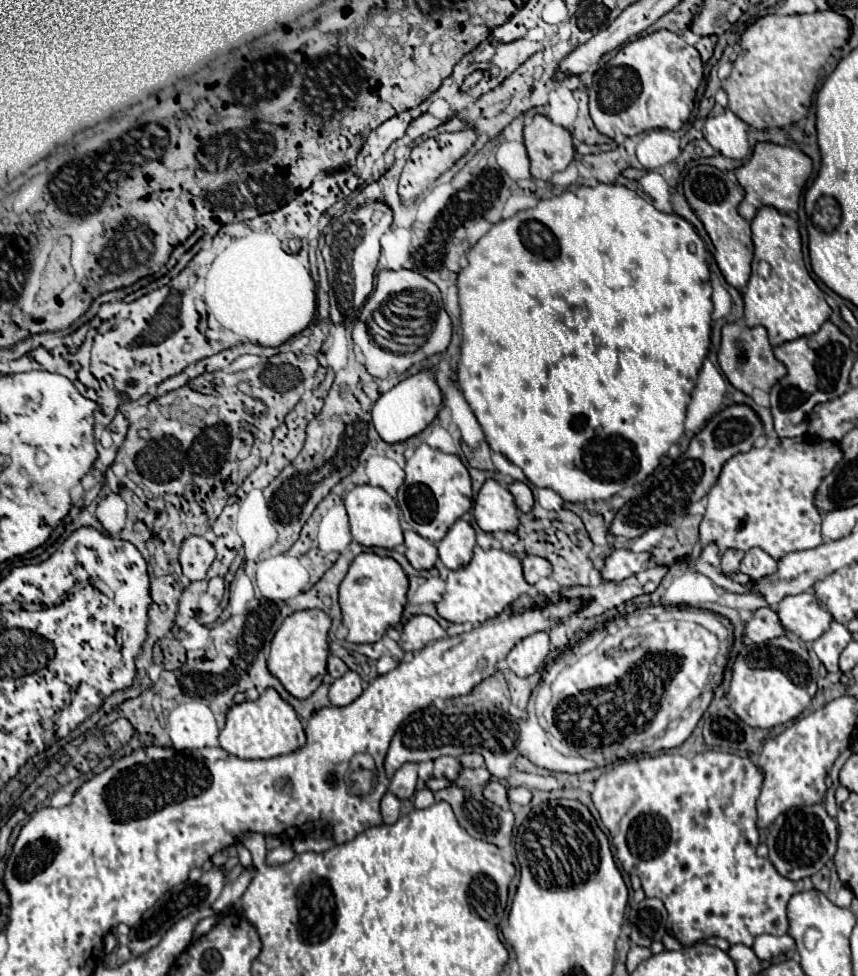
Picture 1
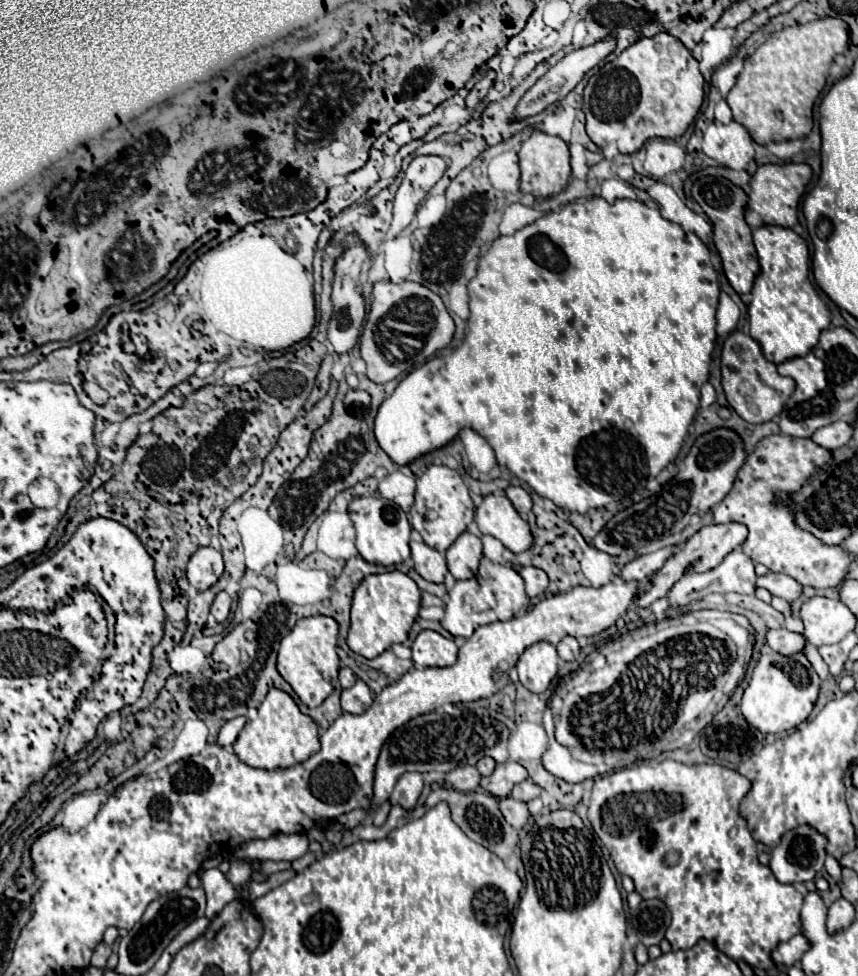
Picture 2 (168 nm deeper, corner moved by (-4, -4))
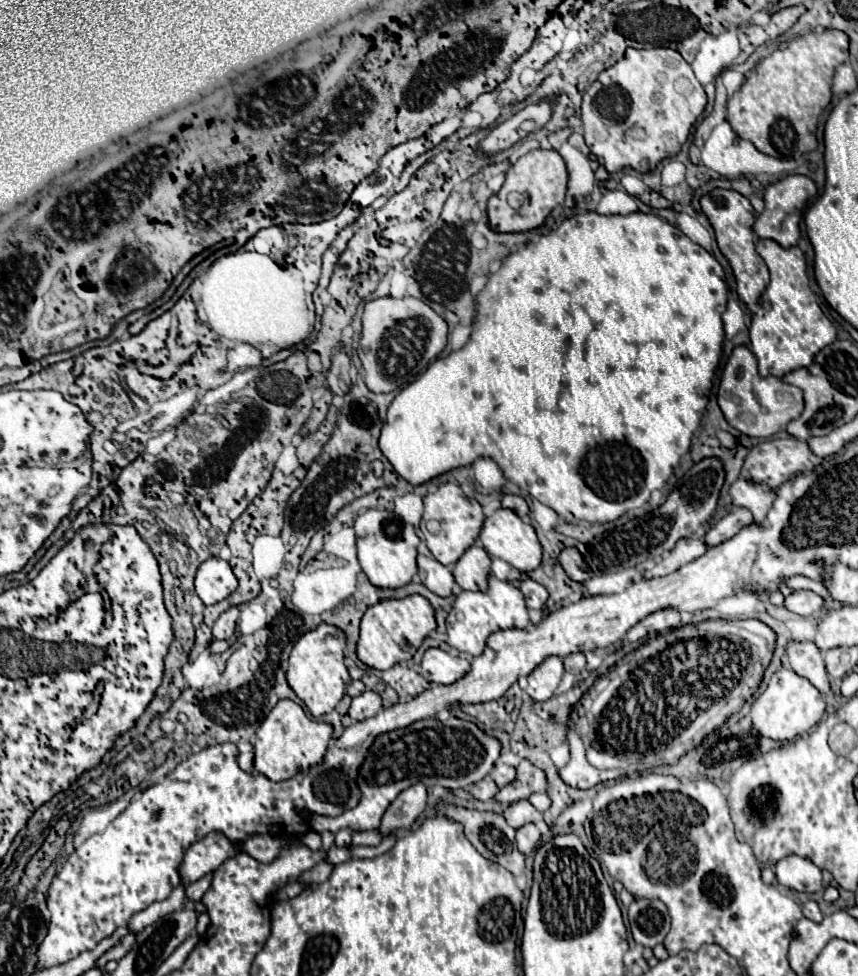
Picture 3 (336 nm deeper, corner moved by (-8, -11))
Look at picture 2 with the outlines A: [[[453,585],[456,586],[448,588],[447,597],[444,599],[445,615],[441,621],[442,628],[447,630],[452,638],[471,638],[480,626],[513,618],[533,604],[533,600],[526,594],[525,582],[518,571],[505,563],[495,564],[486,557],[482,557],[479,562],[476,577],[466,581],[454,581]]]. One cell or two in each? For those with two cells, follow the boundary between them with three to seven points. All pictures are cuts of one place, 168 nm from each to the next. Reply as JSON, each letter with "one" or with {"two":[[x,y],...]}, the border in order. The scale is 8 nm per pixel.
{"A":"one"}

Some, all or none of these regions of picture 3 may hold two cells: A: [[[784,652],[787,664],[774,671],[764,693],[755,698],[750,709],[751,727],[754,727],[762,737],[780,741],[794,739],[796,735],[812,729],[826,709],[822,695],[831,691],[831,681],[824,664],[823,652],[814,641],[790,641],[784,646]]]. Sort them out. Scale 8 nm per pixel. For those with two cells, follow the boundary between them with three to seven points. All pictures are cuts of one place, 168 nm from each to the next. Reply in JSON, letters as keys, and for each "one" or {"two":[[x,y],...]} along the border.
{"A":{"two":[[787,663],[793,670],[807,678],[822,694]]}}

